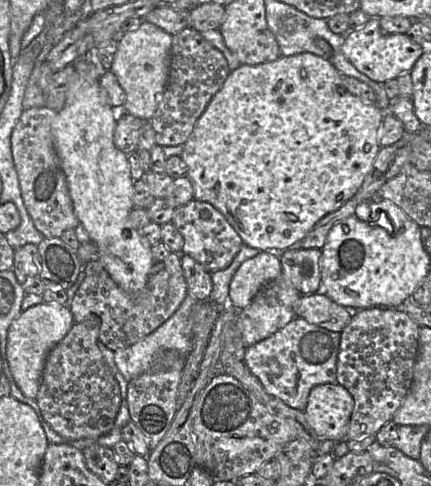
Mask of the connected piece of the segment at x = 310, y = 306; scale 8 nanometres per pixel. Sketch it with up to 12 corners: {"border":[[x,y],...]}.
{"border":[[326,294],[302,295],[297,317],[339,333],[355,314]]}

